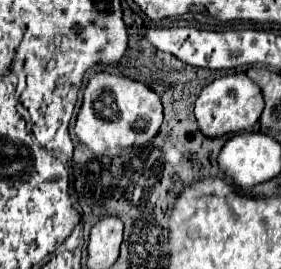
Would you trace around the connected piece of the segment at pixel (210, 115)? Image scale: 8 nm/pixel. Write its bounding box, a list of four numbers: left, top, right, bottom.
[196,72,264,136]

